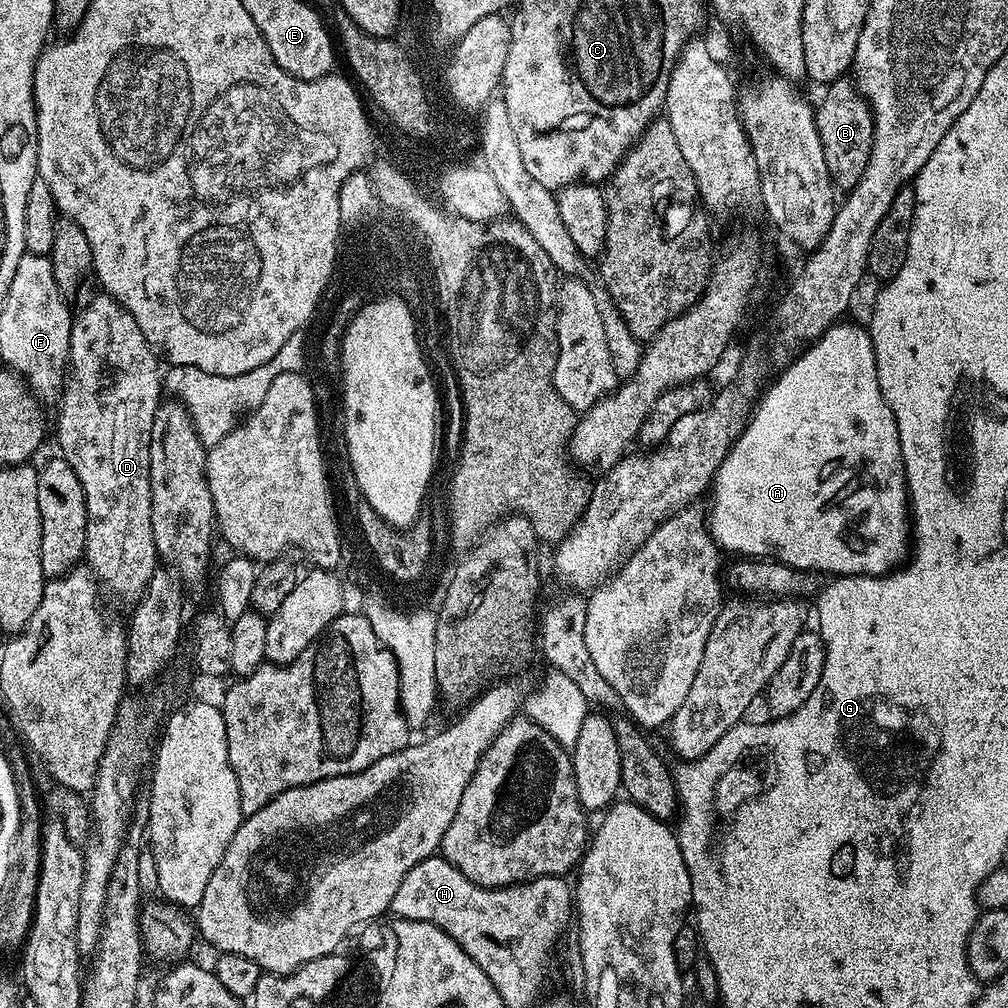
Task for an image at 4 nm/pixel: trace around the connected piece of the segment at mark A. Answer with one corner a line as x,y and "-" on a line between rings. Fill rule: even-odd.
837,322
826,329
824,335
816,339
816,343
808,345
777,375
781,376
772,385
769,383
763,389
760,399
756,401
756,406
752,410
752,415
748,418
747,426
740,433
740,437
732,443
731,450
712,477
710,485
712,509
707,509
706,523
712,539
725,553
737,552
735,555
740,558
767,558
775,560
778,564
799,568
802,572
817,574
832,572
828,574
833,577
883,576
893,571
909,555
910,505
908,487
904,481
902,454
898,446
897,426
890,406
886,406
882,398
882,390
878,386
878,370
872,349
872,337
868,335
867,327
860,325
859,328
856,324
844,323

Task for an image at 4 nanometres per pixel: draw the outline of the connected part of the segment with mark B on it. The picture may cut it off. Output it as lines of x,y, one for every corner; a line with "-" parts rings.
848,78
833,80
825,92
828,93
821,98
820,105
817,103
814,108
816,129
832,183
847,194
858,186
862,174
866,174
866,162
870,162
870,150
874,146
872,107

